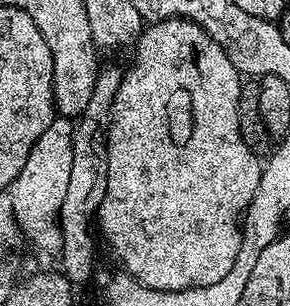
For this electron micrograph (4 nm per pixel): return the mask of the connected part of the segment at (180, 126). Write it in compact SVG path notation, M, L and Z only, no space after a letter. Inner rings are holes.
M175 18L172 20L160 20L151 23L149 27L145 29L139 35L136 45L133 47L134 61L123 71L122 81L119 84L119 90L116 92L114 105L111 106L110 127L109 132L106 135L107 152L108 152L108 180L107 180L107 193L104 194L103 201L100 202L99 210L96 217L96 228L104 239L110 243L112 251L118 255L118 260L123 264L125 271L134 279L140 281L141 284L149 284L151 288L169 288L171 290L175 288L203 288L204 286L212 286L212 282L220 282L220 278L224 278L224 274L228 274L228 270L232 270L232 266L236 262L236 258L240 254L242 249L242 226L244 223L244 213L246 207L252 202L252 194L256 194L256 190L260 186L260 178L262 177L262 165L263 161L252 152L244 144L244 139L240 134L240 122L237 120L237 106L240 102L240 94L244 83L243 77L236 70L236 66L232 66L232 62L228 58L228 54L224 54L224 50L213 40L209 34L201 28L196 22L191 20L184 20L181 18Z

